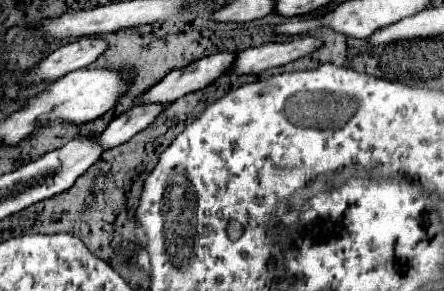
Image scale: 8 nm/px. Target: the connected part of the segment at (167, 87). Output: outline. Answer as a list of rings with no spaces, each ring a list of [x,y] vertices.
[[[224,52],[224,56],[214,58],[206,56],[200,58],[198,62],[192,62],[190,66],[172,70],[168,76],[164,76],[156,86],[152,86],[152,90],[148,90],[148,94],[142,94],[134,100],[134,106],[146,106],[148,102],[160,102],[160,104],[172,104],[174,100],[178,100],[180,96],[186,96],[194,90],[202,90],[204,86],[208,86],[210,82],[214,82],[216,78],[220,78],[224,74],[224,70],[228,68],[228,62],[234,62],[236,54]]]

